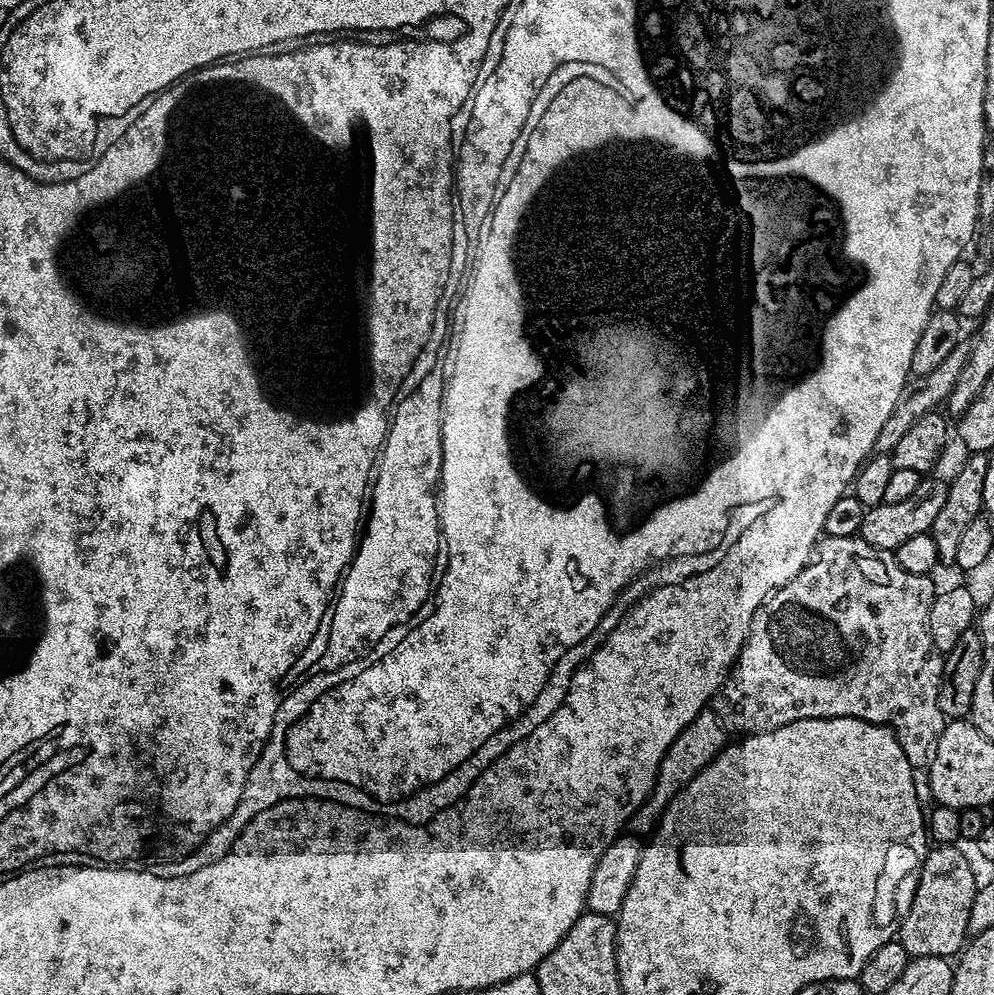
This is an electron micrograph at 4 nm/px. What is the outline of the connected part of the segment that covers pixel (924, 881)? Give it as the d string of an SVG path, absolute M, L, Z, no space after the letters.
M942 844L933 847L924 860L918 878L918 886L914 890L914 902L910 902L910 910L898 933L899 942L902 946L906 946L909 957L943 956L952 958L963 949L969 939L970 906L974 902L978 879L976 880L975 874L972 873L971 862L958 849L956 844Z

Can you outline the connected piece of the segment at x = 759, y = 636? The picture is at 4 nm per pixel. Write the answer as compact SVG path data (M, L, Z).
M859 535L850 538L834 538L824 536L817 543L814 555L806 567L786 586L765 600L754 614L750 622L750 630L746 634L746 642L742 650L736 655L736 660L728 669L724 683L721 684L715 696L710 701L711 711L720 719L720 725L725 733L740 732L741 737L762 734L770 730L778 730L778 726L786 726L790 722L798 722L806 718L858 718L871 724L882 724L890 728L896 735L896 741L902 746L906 758L912 763L913 769L926 770L934 762L934 750L938 750L938 738L942 738L942 730L946 719L938 706L938 690L944 673L944 656L934 646L930 638L930 606L937 594L937 585L932 585L931 575L919 576L910 574L898 566L895 555L887 548L875 548L870 542L861 540Z

